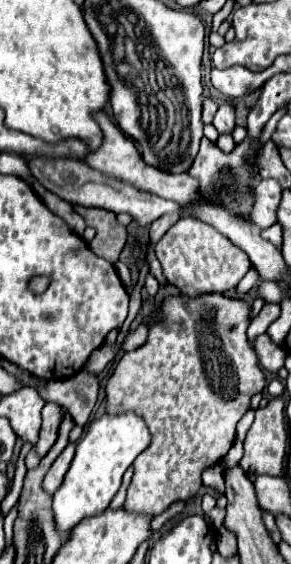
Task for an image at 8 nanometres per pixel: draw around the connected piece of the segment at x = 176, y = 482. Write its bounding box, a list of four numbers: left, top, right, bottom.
[106,294,266,514]

